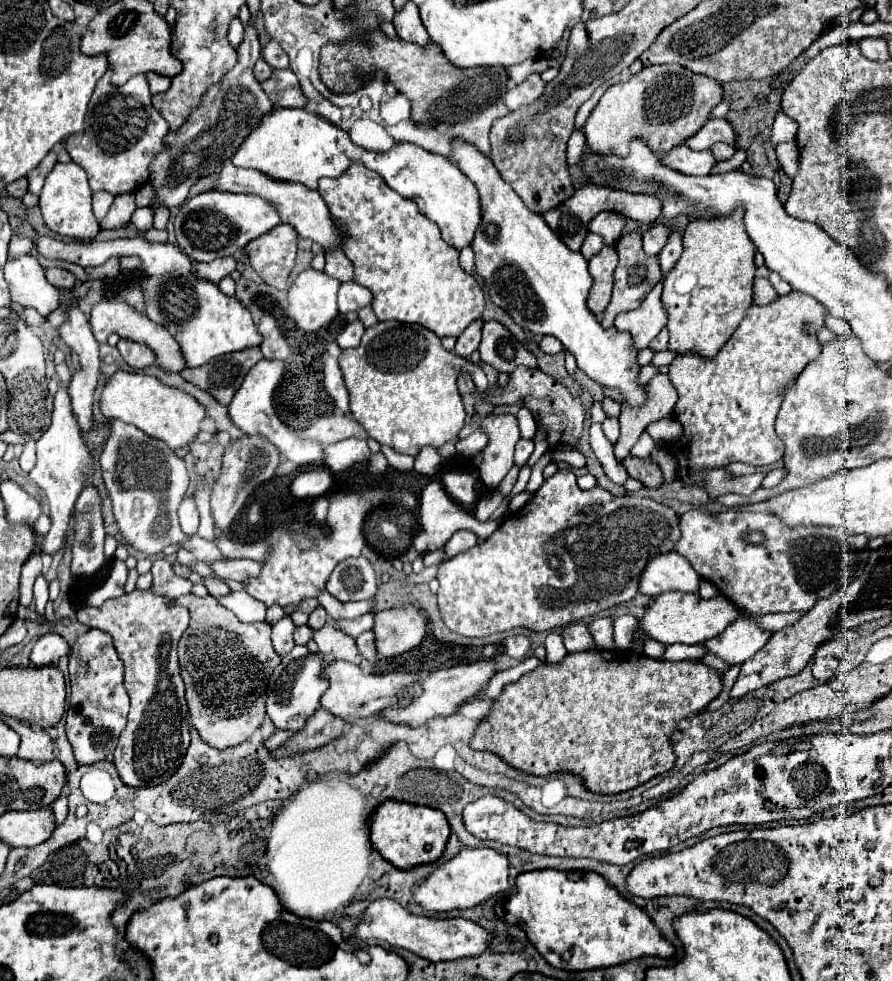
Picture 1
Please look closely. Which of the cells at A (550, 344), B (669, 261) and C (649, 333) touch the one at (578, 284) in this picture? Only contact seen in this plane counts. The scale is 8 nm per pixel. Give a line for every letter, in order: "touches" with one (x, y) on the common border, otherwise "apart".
A: touches (555, 338)
B: apart
C: touches (630, 336)

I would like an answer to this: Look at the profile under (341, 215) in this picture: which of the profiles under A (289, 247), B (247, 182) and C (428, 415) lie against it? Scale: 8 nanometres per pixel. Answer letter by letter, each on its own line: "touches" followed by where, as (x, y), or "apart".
A: apart
B: touches (334, 218)
C: touches (413, 323)

